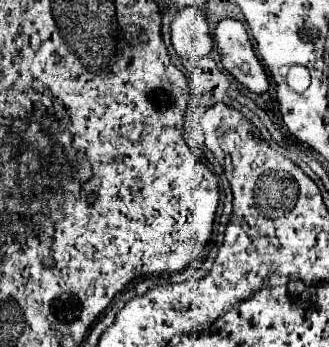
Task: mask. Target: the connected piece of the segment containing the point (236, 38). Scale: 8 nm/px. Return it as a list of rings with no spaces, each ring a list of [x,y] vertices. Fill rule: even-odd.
[[[222,18],[214,30],[214,42],[222,56],[224,68],[236,76],[250,92],[262,94],[268,90],[268,78],[250,46],[248,32],[242,22],[234,18]]]

